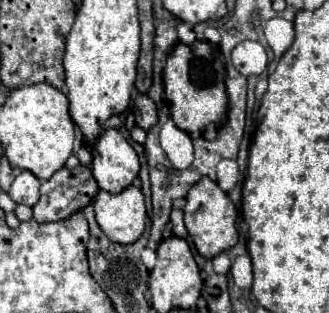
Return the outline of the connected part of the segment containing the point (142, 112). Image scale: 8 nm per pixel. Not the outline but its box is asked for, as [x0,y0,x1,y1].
[133,95,157,131]

